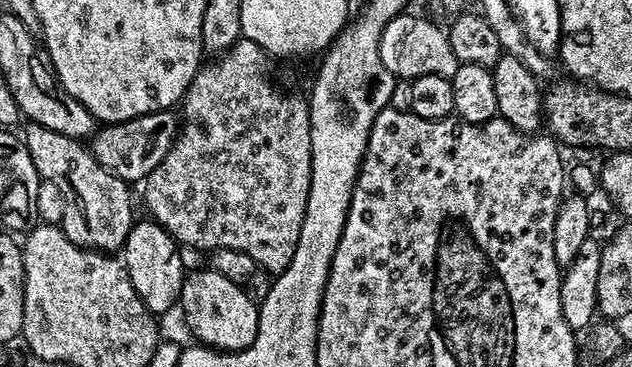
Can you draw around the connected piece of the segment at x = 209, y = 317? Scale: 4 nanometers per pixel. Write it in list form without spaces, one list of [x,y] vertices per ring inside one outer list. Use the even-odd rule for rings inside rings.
[[[206,269],[203,271],[190,271],[184,276],[182,281],[182,291],[180,303],[187,317],[187,325],[190,326],[192,338],[198,344],[213,348],[214,351],[242,351],[247,349],[257,336],[257,326],[259,317],[257,316],[259,307],[251,296],[245,292],[246,288],[235,281],[227,281],[223,273]]]

